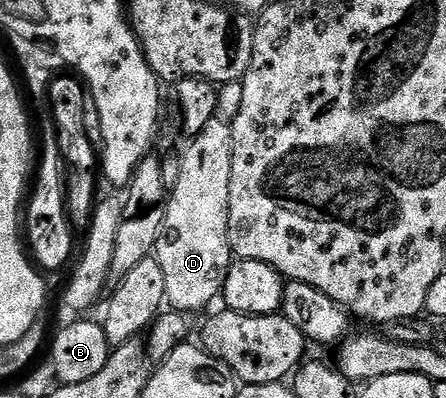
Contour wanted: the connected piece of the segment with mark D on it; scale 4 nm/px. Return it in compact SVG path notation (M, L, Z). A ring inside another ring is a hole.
M215 117L190 139L184 155L179 156L178 185L170 192L164 207L162 229L154 258L166 276L167 306L171 310L191 314L207 303L221 298L226 273L234 256L228 240L230 209L230 169L232 168L232 125L227 118Z

